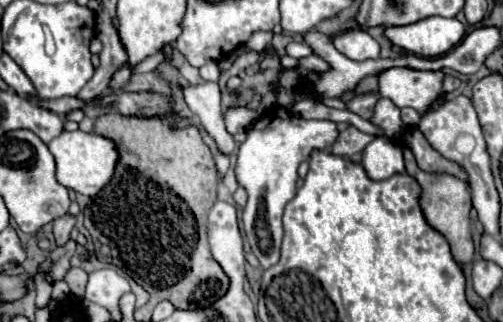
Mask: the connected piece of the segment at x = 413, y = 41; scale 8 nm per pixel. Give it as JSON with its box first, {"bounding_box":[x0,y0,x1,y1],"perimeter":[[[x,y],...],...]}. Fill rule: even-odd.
{"bounding_box":[384,16,466,58],"perimeter":[[[430,16],[410,26],[386,28],[384,34],[414,56],[438,58],[450,52],[466,36],[466,28],[456,18]]]}

